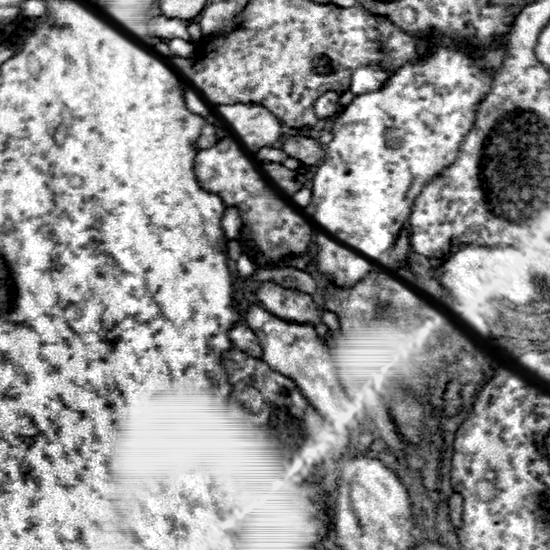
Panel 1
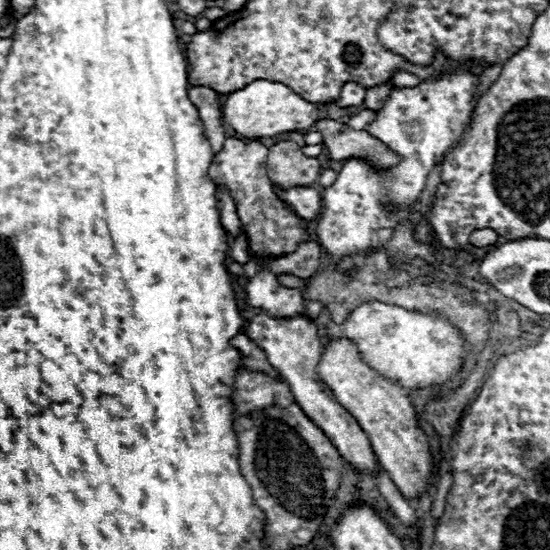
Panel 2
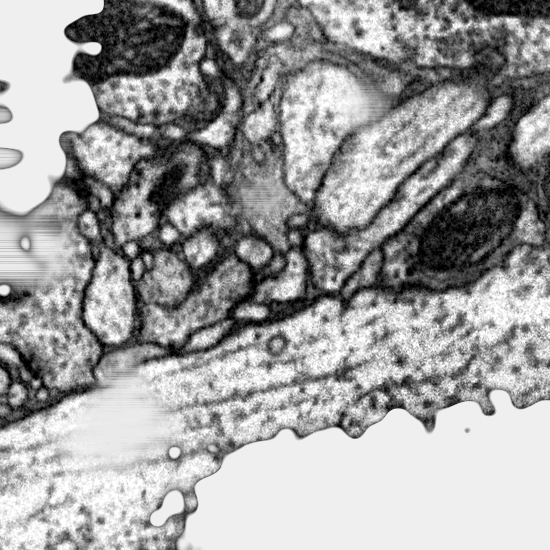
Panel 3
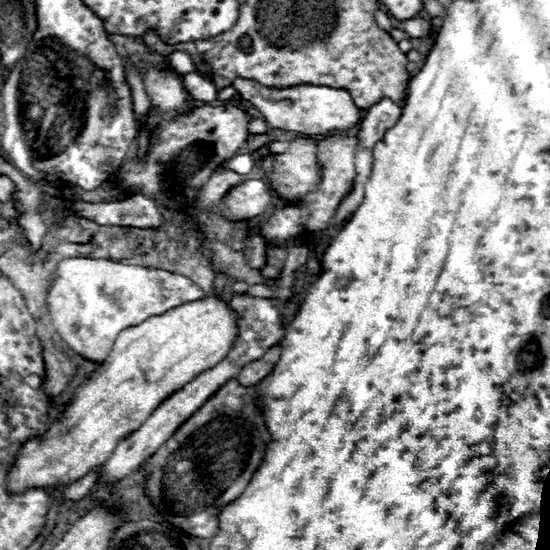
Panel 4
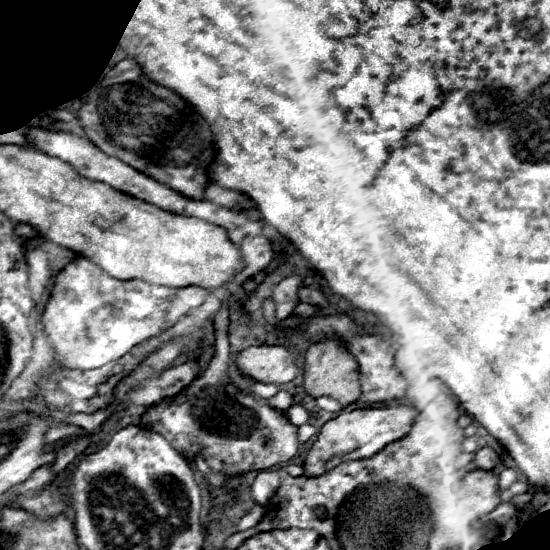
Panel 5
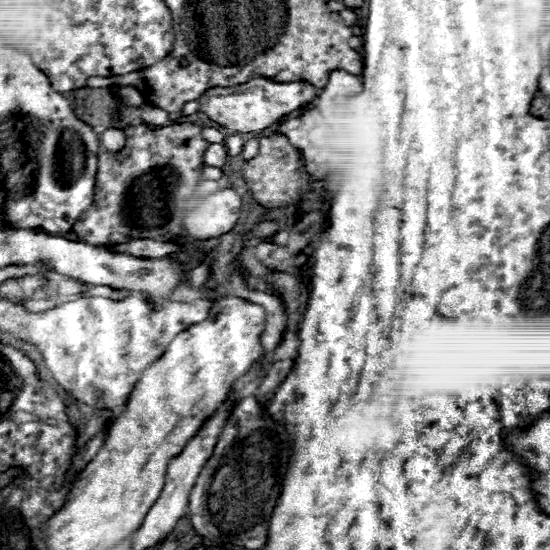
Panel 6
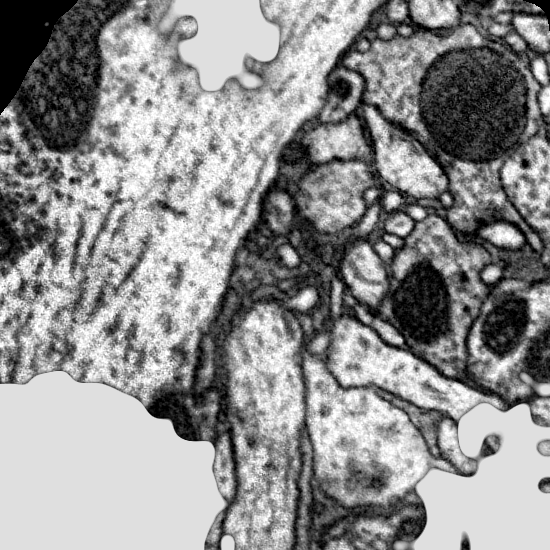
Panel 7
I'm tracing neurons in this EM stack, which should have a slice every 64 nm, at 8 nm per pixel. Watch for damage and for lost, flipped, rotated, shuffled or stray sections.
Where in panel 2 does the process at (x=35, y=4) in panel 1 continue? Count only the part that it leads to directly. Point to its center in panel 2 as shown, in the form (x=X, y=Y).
(x=21, y=0)

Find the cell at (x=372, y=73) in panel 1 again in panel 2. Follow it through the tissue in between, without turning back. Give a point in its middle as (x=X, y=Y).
(x=401, y=79)

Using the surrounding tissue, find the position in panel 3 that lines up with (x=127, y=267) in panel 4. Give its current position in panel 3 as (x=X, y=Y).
(x=281, y=128)

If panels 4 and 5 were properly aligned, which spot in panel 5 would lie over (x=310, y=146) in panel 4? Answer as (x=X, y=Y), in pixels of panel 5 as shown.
(x=353, y=394)

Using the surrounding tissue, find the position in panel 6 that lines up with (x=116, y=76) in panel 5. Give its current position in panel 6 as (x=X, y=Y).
(x=248, y=537)

